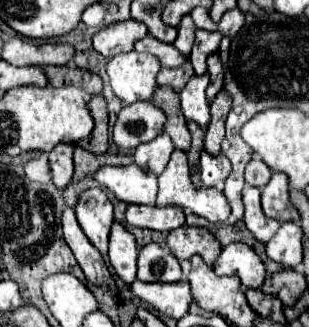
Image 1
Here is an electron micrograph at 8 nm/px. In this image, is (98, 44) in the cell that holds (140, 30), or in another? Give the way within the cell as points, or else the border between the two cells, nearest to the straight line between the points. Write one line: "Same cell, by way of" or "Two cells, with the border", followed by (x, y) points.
Same cell, by way of (119, 34)

